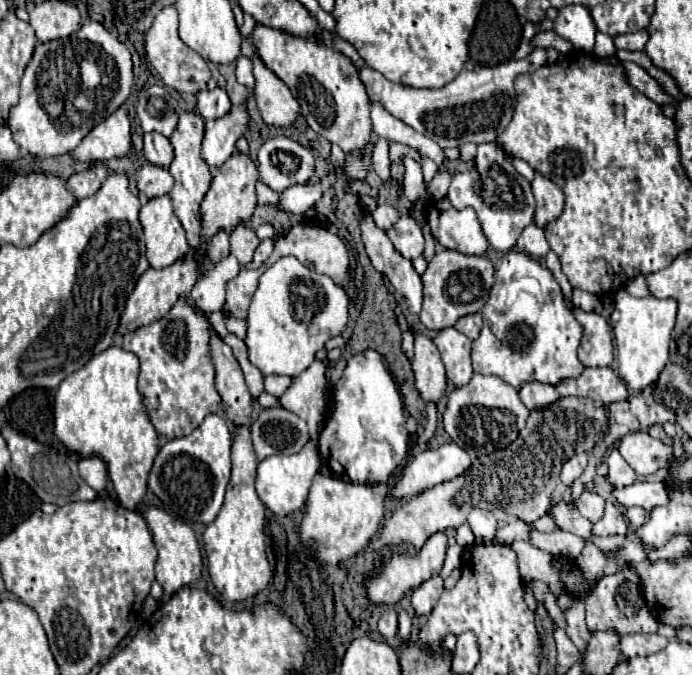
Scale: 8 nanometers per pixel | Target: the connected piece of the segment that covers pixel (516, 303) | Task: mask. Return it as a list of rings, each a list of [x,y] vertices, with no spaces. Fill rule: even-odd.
[[[511,250],[507,252],[495,268],[495,284],[489,292],[489,300],[481,310],[483,328],[477,340],[473,340],[473,370],[479,374],[495,374],[507,384],[519,388],[523,382],[539,380],[547,384],[559,384],[565,378],[575,378],[583,372],[583,364],[577,358],[579,340],[583,336],[583,328],[571,314],[571,310],[563,304],[563,294],[559,284],[555,282],[551,270],[543,266],[539,260],[531,258],[525,252]]]

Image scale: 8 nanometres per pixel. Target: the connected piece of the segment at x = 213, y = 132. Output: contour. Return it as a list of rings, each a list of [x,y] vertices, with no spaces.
[[[241,104],[219,120],[205,120],[205,138],[201,144],[203,160],[215,168],[229,160],[235,150],[235,142],[245,134],[247,110]]]

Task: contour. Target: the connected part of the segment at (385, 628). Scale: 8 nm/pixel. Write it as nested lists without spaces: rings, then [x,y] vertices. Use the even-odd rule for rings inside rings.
[[[387,608],[381,618],[379,618],[379,632],[385,638],[393,638],[397,634],[397,610],[395,608]]]

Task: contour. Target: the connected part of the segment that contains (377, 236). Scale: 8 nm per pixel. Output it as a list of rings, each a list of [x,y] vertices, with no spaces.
[[[369,214],[361,218],[361,232],[363,232],[363,242],[365,242],[365,248],[373,266],[383,276],[389,278],[389,282],[395,286],[399,294],[403,294],[409,312],[419,314],[421,298],[423,298],[423,284],[411,260],[405,260],[391,246],[391,240],[387,238],[387,234],[375,226]]]

